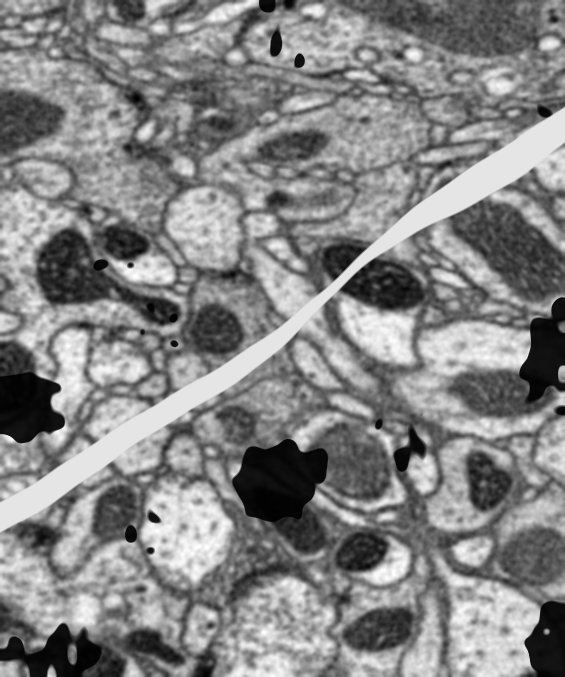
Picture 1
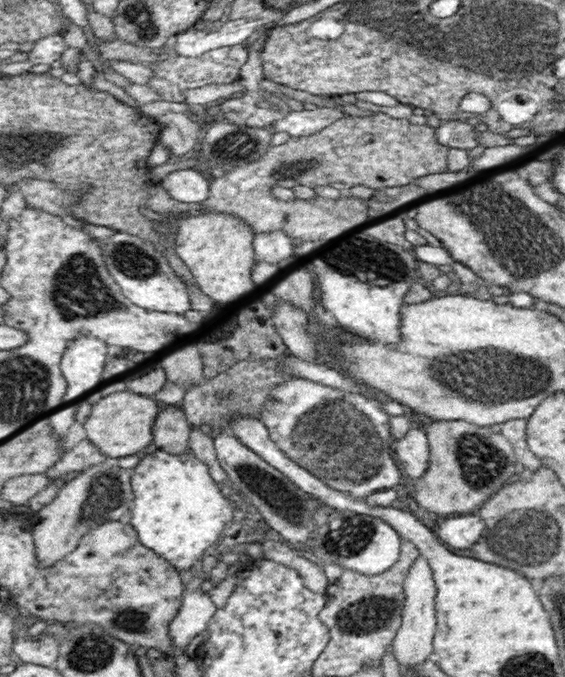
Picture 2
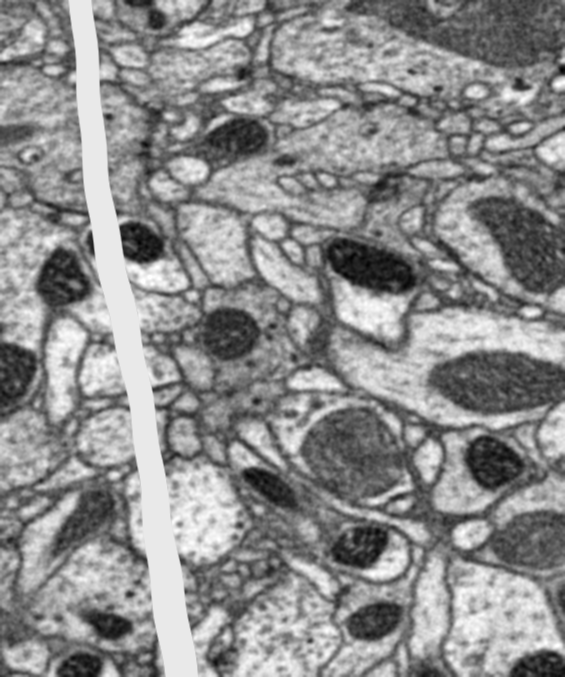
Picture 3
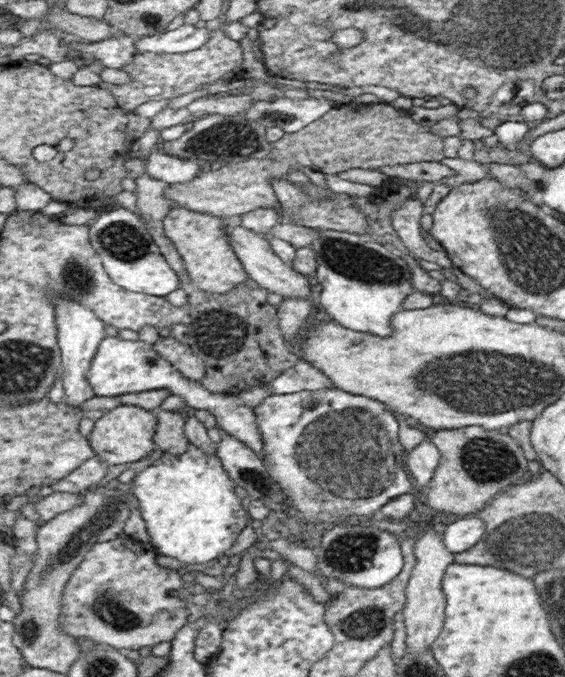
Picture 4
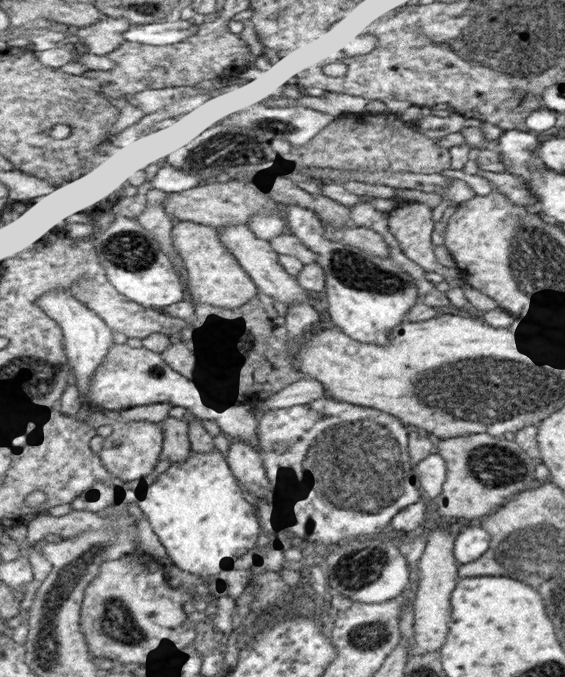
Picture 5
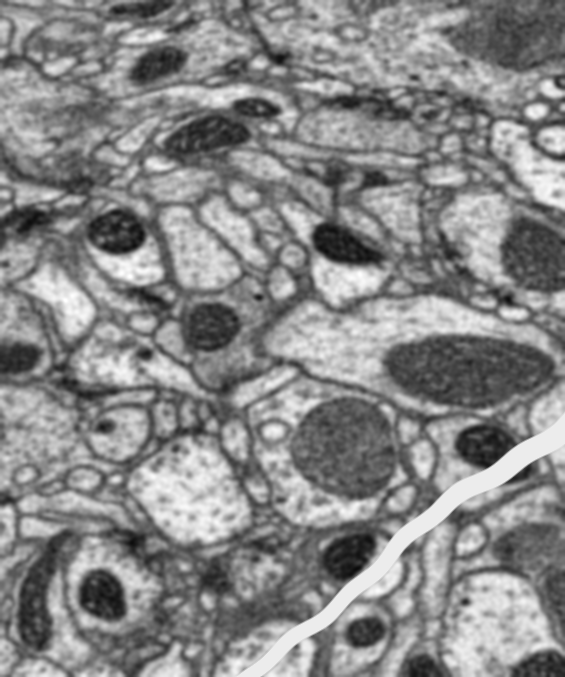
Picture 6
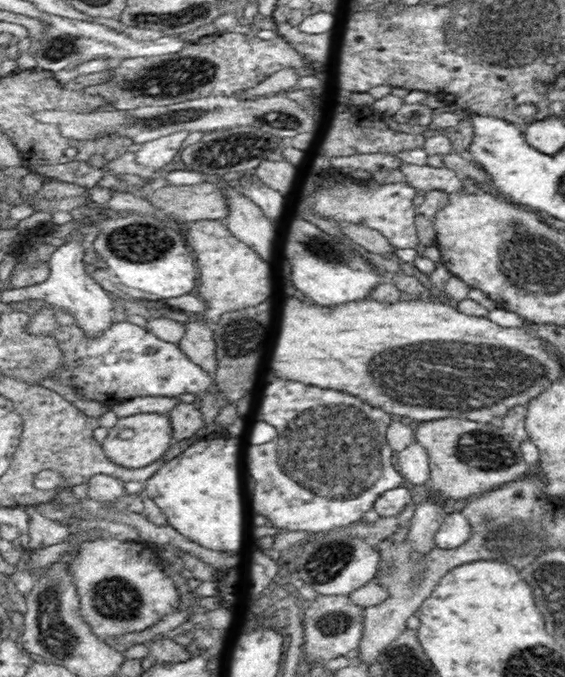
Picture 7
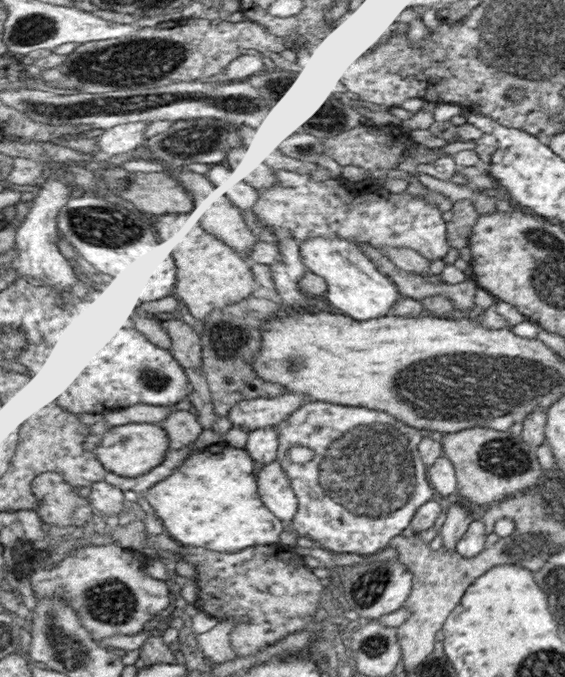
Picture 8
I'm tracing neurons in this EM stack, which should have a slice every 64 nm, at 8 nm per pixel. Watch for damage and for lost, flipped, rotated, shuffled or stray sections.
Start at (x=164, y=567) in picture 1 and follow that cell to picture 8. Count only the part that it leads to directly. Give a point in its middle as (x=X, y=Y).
(x=210, y=504)

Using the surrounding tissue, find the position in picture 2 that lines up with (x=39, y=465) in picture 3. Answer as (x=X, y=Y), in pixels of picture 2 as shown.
(x=51, y=454)

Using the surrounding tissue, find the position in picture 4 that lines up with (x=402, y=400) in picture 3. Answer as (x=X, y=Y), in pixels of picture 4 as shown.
(x=395, y=401)

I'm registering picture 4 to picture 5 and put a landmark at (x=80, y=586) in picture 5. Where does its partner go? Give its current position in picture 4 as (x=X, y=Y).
(x=68, y=567)

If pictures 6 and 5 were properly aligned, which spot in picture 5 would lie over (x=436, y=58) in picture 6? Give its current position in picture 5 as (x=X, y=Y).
(x=443, y=68)

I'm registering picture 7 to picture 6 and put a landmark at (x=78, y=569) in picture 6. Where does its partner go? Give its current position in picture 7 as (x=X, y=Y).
(x=93, y=577)

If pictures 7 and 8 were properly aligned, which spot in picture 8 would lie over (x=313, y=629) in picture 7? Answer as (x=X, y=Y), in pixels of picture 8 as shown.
(x=357, y=650)

